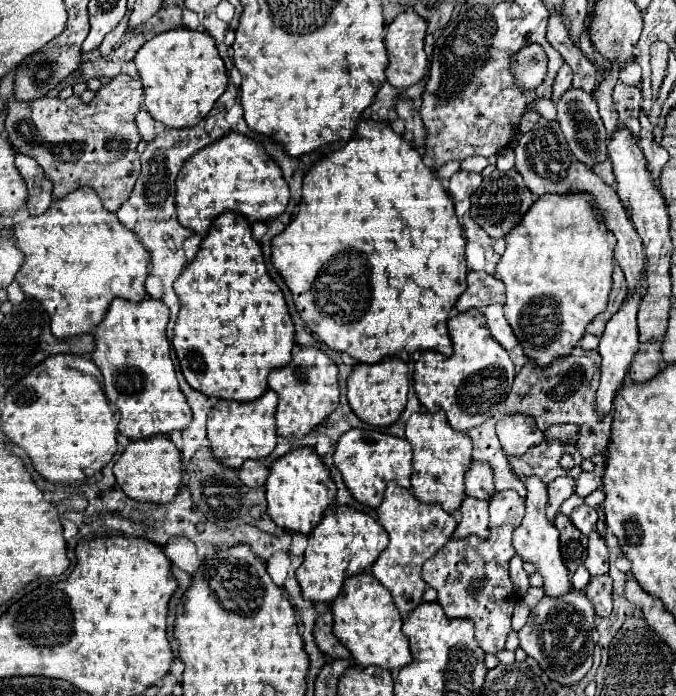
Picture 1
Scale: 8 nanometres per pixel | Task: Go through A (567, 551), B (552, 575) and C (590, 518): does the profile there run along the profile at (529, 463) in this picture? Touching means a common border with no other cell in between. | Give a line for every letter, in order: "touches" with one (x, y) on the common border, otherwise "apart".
A: apart
B: touches (538, 478)
C: apart

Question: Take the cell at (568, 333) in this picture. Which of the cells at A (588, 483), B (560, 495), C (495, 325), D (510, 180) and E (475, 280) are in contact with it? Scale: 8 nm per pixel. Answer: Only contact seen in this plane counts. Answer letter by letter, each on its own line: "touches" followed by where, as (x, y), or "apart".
A: apart
B: apart
C: touches (512, 329)
D: touches (520, 219)
E: touches (504, 288)

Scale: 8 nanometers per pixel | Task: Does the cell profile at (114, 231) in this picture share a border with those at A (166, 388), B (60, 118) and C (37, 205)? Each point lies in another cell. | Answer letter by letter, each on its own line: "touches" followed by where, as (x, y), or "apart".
A: touches (110, 303)
B: touches (96, 192)
C: touches (43, 212)

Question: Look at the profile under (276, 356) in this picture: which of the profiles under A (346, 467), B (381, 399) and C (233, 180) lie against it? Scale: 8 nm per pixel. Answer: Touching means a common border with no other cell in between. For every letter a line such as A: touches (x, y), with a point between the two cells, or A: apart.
A: apart
B: apart
C: touches (229, 210)

